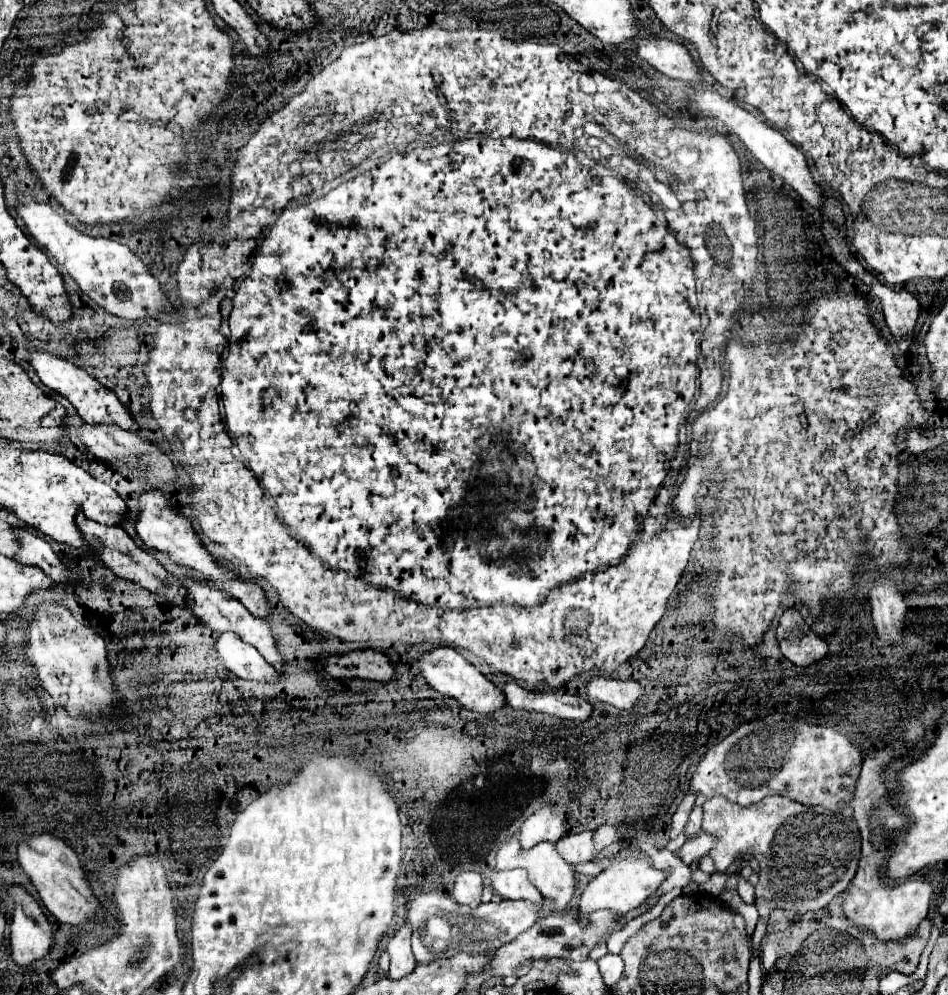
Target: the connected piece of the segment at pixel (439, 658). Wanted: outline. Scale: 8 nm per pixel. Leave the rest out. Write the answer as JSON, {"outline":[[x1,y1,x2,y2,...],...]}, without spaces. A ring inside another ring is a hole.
{"outline":[[438,647,438,649,422,655,414,663,420,667,422,677,428,681,430,687,440,691,444,697,456,699,462,707,466,707,470,711,478,711,482,715,490,715,496,709,502,709,502,707,508,705,506,703,506,695,502,693,502,687,498,687,490,679,486,679,470,661,466,661,452,647]]}

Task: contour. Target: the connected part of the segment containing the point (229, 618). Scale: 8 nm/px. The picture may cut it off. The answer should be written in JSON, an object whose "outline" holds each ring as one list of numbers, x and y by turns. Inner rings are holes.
{"outline":[[180,577,180,581,182,581,182,585,188,589,188,595,186,595,186,597,188,597,190,609,194,611,194,615,196,615,202,623,206,623,206,625,212,627,212,629,232,631,232,633,238,635,242,641,254,645,254,647,258,649,258,653,260,653,268,663,272,663,272,665,276,667,276,671,282,671,282,669,284,669,286,661,280,657,280,651,276,649,276,637,274,637,274,633,272,633,268,621,254,617,238,599,232,599,230,595,226,595,226,593,214,589,212,585,196,583,196,581,190,579,190,577]]}

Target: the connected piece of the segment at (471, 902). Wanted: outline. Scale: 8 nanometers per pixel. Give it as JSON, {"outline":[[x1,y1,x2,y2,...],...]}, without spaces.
{"outline":[[462,871,456,877,456,885,452,889,452,897,456,903,460,905,468,905,472,909,476,909,480,905,480,897,482,897,482,877,476,871]]}

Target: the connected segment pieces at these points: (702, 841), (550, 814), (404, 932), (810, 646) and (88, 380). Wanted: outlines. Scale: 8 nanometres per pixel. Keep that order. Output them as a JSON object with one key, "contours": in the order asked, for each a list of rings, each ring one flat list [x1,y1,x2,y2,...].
{"contours":[[[700,833,694,839,686,841,684,847,678,851,678,859,682,859,686,865,690,865,694,859,700,859,702,855,706,855,714,845,714,837,708,833]],[[544,807,524,821,518,839,522,849,530,849,542,841,556,843,562,835,564,835,564,829,562,829,560,817,556,815,556,811]],[[404,925,404,929,400,929,392,939,388,939,386,951,392,957,388,971,390,979,402,979,404,975,410,975,418,965,410,949,410,935,412,935,410,925]],[[796,609,782,615,776,637,784,657,800,667,816,665,830,653,828,643,804,623,802,615]],[[34,351,30,355,30,365,34,367,34,371,38,373,38,377,42,379,42,383,50,389,54,389,56,393,64,395,78,411,78,415,82,417,82,421,94,425,94,423,116,423,120,429,130,431,130,433,140,433,140,425,134,421,134,417,130,415,130,411,120,403,120,399,114,395,114,391,106,389,102,383,98,383,92,375,88,375,84,369,78,369,74,363,66,361,66,359,58,359,52,357,48,353,42,351]]]}

